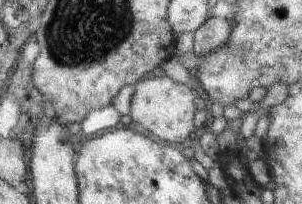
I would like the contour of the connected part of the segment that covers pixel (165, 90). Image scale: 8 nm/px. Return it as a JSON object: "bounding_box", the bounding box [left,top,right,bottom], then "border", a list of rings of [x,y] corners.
{"bounding_box":[129,76,198,144],"border":[[[167,76],[148,80],[141,79],[139,82],[135,83],[135,92],[131,99],[129,116],[133,122],[132,124],[136,128],[142,126],[147,132],[151,132],[153,136],[157,136],[159,140],[177,144],[177,142],[184,142],[184,140],[191,139],[194,133],[198,132],[193,125],[193,115],[197,110],[195,107],[196,102],[198,102],[198,100],[192,85],[178,83]]]}

